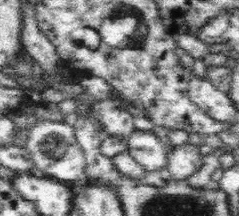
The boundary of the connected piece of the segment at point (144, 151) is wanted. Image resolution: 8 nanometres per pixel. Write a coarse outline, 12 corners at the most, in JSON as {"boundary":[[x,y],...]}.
{"boundary":[[133,131],[127,153],[147,172],[167,168],[169,148],[153,131]]}

